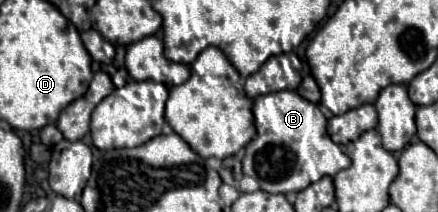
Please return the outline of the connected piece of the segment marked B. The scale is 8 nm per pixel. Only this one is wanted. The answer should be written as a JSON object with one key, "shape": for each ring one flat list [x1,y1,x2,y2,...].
{"shape":[[277,91,257,97,253,117,257,135,245,147,243,173,257,179,259,187,267,193,303,191,313,181,325,175,333,177,351,165,347,163,347,155,327,135,327,119,319,107,295,91]]}

